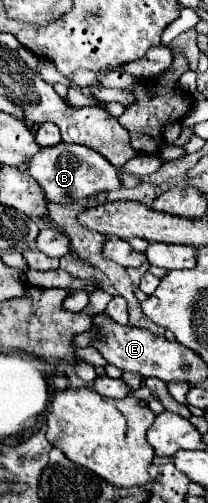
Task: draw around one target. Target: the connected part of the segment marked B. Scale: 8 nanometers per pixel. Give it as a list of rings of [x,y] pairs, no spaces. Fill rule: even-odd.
[[[58,143],[54,147],[40,147],[38,153],[22,165],[22,169],[32,175],[32,179],[44,191],[44,199],[52,203],[72,203],[76,199],[84,199],[100,191],[114,191],[120,187],[116,167],[110,165],[100,153],[84,145]]]

